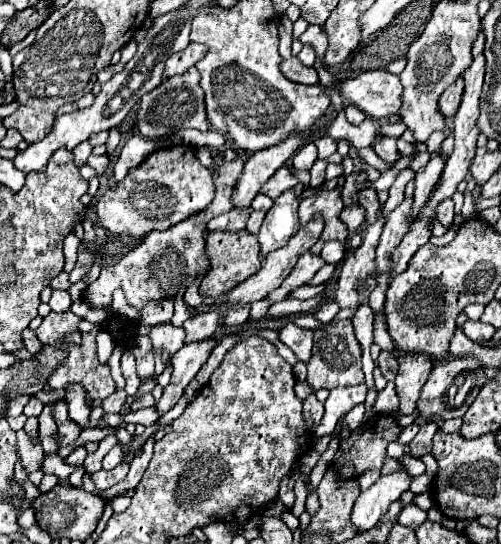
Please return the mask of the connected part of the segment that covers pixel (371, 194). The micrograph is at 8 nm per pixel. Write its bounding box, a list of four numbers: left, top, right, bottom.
[359,189,379,223]

